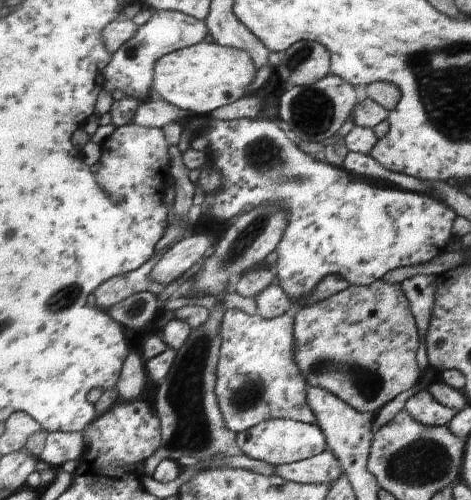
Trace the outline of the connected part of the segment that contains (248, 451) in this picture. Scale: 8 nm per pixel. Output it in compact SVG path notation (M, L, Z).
M270 419L254 425L247 431L237 433L235 445L243 455L279 467L319 455L325 451L327 441L317 423L309 425L295 420Z

